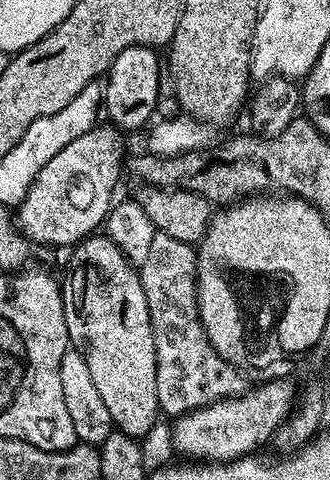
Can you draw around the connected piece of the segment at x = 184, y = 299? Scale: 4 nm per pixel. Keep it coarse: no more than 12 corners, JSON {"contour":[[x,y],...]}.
{"contour":[[151,238],[139,266],[169,418],[230,400],[247,380],[211,346],[197,250]]}

